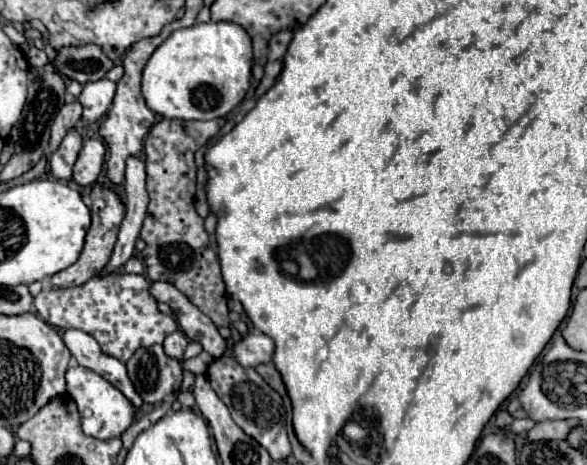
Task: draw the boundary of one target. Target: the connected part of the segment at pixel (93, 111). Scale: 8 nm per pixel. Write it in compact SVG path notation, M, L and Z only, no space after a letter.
M100 79L96 83L86 83L82 93L78 95L78 103L84 109L82 119L86 123L98 121L110 109L114 91L116 91L116 83L112 83L108 79Z

